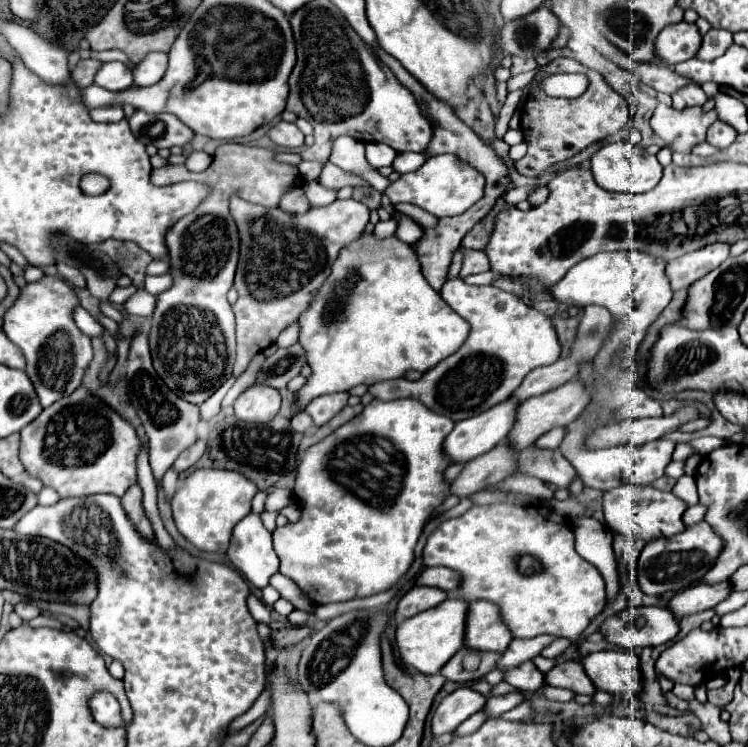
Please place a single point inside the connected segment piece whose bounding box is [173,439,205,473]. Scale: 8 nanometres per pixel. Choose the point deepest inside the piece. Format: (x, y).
(190, 456)

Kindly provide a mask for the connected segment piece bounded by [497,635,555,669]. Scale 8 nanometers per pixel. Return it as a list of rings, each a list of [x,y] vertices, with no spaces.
[[[537,635],[533,639],[513,639],[507,647],[507,651],[499,657],[497,667],[505,669],[505,667],[515,667],[521,665],[529,659],[533,659],[535,655],[539,655],[549,643],[553,643],[555,637],[553,635]]]

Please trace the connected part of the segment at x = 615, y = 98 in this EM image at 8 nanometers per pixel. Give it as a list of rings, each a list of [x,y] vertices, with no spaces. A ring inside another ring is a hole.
[[[557,57],[549,61],[545,67],[541,67],[531,83],[531,89],[529,89],[529,95],[523,107],[523,117],[521,117],[523,141],[527,143],[529,149],[527,149],[527,155],[515,163],[515,169],[525,177],[537,177],[549,165],[565,161],[577,155],[579,151],[583,151],[587,145],[621,131],[621,127],[627,125],[627,121],[629,121],[627,99],[619,95],[617,91],[613,91],[597,71],[587,69],[575,59]],[[555,73],[585,73],[589,77],[589,87],[581,97],[575,97],[575,99],[549,97],[539,87],[539,81]]]

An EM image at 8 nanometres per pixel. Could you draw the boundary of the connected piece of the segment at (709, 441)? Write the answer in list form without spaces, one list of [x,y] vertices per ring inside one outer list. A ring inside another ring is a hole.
[[[704,436],[690,441],[689,444],[697,453],[705,456],[711,453],[711,451],[723,446],[724,441],[717,437]]]

